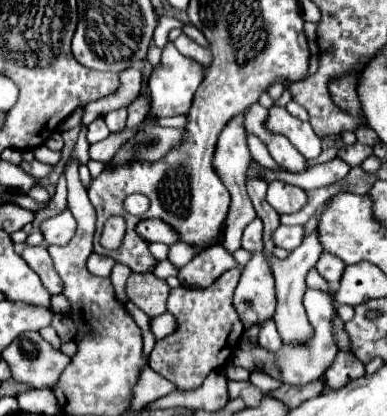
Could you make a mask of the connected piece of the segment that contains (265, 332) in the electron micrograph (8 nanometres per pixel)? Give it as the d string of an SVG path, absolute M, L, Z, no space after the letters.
M267 319L261 323L261 329L259 329L259 339L257 339L263 347L267 347L269 351L277 351L281 347L281 337L275 329L275 321L273 319Z

